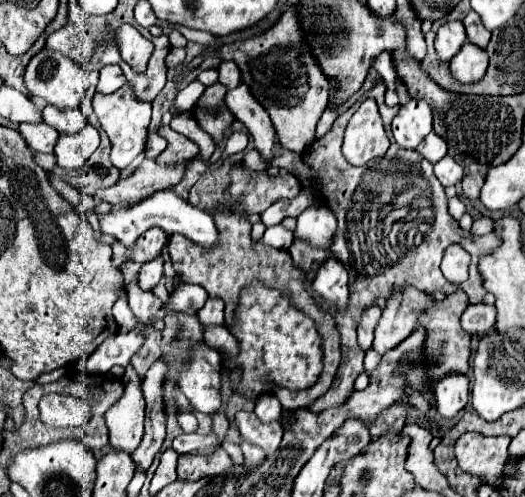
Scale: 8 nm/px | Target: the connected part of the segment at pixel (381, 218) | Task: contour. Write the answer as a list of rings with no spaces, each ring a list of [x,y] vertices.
[[[375,85],[369,93],[364,93],[361,100],[355,103],[351,108],[337,117],[337,121],[333,123],[333,127],[321,137],[317,139],[315,143],[311,143],[305,151],[303,151],[303,161],[305,165],[311,167],[313,171],[313,177],[315,181],[319,183],[321,187],[321,197],[325,201],[325,205],[333,211],[333,215],[337,217],[337,231],[333,235],[333,243],[323,251],[321,247],[309,247],[305,241],[297,241],[289,247],[289,253],[293,259],[294,265],[305,271],[306,278],[304,284],[307,285],[307,289],[310,287],[311,280],[314,279],[318,266],[323,263],[323,259],[327,255],[331,255],[333,259],[341,261],[343,267],[347,269],[349,273],[349,289],[351,289],[351,297],[349,297],[349,305],[343,313],[337,313],[337,329],[341,333],[341,351],[343,351],[343,359],[341,359],[341,365],[339,365],[339,371],[337,371],[337,377],[333,381],[333,385],[329,387],[329,391],[319,397],[319,401],[313,403],[313,411],[323,411],[327,407],[333,407],[333,405],[341,405],[341,401],[345,401],[345,397],[349,397],[349,393],[353,391],[353,383],[355,379],[365,371],[363,369],[363,349],[357,345],[357,323],[359,323],[359,317],[361,313],[365,311],[365,307],[369,307],[371,303],[375,303],[375,299],[381,295],[381,297],[389,297],[389,291],[393,289],[401,289],[401,285],[413,285],[417,287],[419,291],[433,291],[433,289],[439,289],[443,291],[445,295],[451,295],[457,291],[459,285],[451,285],[445,281],[439,265],[441,265],[441,259],[443,259],[443,253],[449,245],[457,243],[461,247],[465,247],[465,251],[471,255],[471,263],[469,263],[469,279],[459,287],[465,291],[467,299],[469,299],[469,305],[473,303],[481,303],[481,299],[485,297],[485,289],[481,289],[481,277],[479,277],[479,269],[477,269],[477,261],[479,261],[479,255],[481,253],[491,253],[495,247],[497,247],[497,235],[495,233],[489,233],[489,235],[483,235],[483,237],[473,237],[469,235],[469,231],[463,231],[457,221],[449,215],[447,211],[447,197],[445,197],[445,189],[439,185],[437,177],[433,175],[433,165],[425,159],[421,159],[421,155],[417,151],[407,151],[403,147],[399,147],[395,141],[391,141],[391,147],[389,151],[383,155],[383,157],[377,157],[373,161],[369,161],[365,167],[353,167],[345,161],[343,153],[341,153],[341,141],[343,141],[343,131],[349,122],[349,119],[358,109],[358,105],[361,104],[367,97],[375,99],[379,111],[381,111],[381,117],[383,117],[383,123],[387,127],[387,133],[391,133],[389,129],[389,121],[397,115],[399,111],[399,105],[397,107],[387,107],[385,101],[383,101],[383,95],[385,95],[385,85]]]

